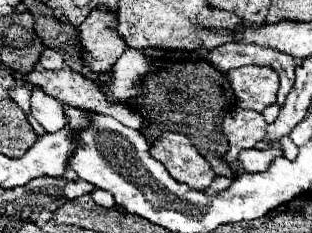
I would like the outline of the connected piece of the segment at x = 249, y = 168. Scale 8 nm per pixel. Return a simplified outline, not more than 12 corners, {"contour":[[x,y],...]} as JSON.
{"contour":[[246,148],[238,160],[246,172],[262,172],[276,152]]}

